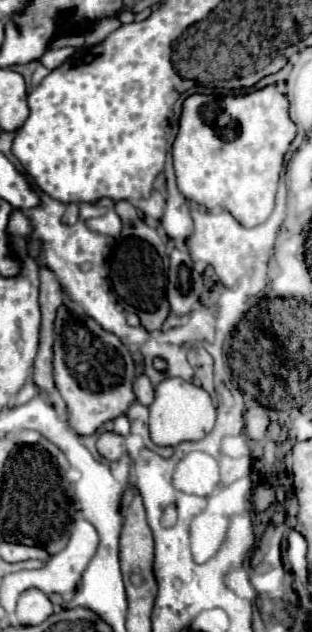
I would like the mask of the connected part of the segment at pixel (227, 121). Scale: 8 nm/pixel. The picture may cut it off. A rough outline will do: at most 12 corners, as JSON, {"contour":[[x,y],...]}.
{"contour":[[276,86],[194,94],[178,190],[242,226],[270,216],[296,124]]}

